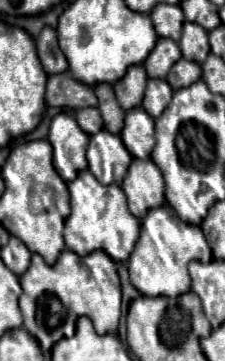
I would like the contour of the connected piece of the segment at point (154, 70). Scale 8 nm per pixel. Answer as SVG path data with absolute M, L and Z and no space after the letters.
M158 39L154 51L148 55L148 59L144 61L146 73L148 77L156 77L156 79L164 79L170 71L170 67L182 57L180 47L176 41L172 39Z

